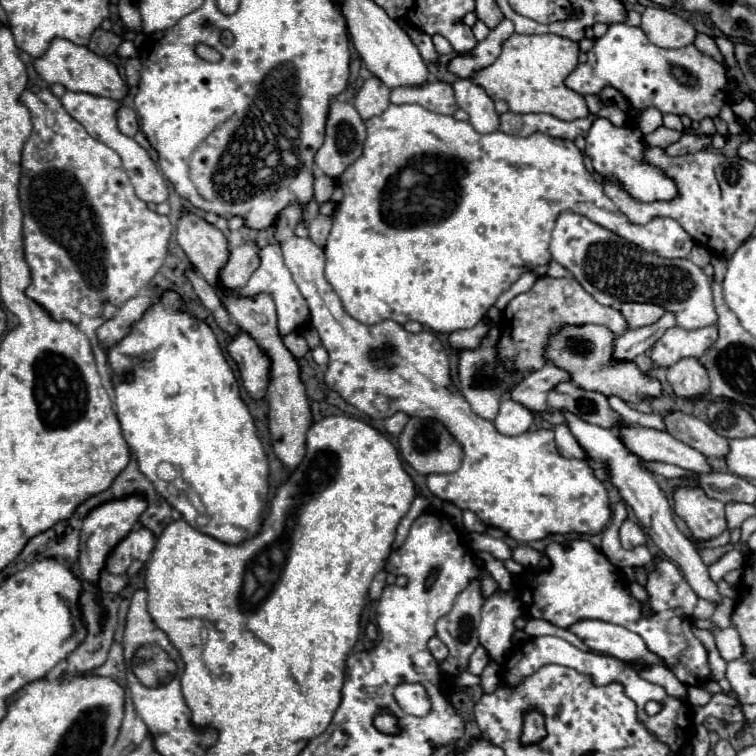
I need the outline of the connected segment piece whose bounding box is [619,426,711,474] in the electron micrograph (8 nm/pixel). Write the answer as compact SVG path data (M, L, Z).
M623 426L619 432L625 446L645 462L675 464L699 474L711 472L711 466L701 452L675 440L669 432L643 426Z

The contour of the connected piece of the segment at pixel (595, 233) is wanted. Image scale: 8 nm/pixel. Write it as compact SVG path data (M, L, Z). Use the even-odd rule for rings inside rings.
M561 212L551 238L551 256L565 266L573 278L605 306L623 302L651 302L677 314L677 326L695 330L717 322L713 308L711 280L689 258L661 258L645 252L611 230L575 212Z

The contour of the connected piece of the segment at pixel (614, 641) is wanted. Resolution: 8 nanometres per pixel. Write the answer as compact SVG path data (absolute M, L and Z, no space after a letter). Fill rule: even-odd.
M579 620L567 630L579 636L591 650L611 654L623 662L635 662L635 660L645 660L649 664L661 662L659 656L647 650L639 634L623 626L603 620Z

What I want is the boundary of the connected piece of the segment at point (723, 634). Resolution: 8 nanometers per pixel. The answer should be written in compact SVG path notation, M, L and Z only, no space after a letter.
M733 626L723 628L723 630L717 628L717 630L713 630L713 636L715 636L715 644L717 644L723 660L731 662L743 654L743 642L739 638L739 632Z

